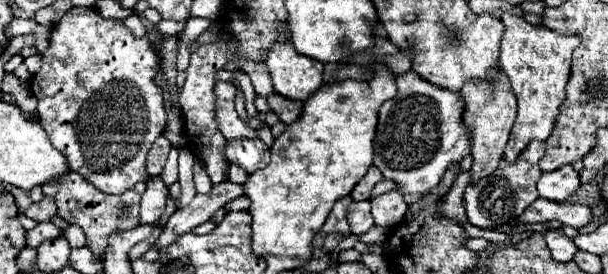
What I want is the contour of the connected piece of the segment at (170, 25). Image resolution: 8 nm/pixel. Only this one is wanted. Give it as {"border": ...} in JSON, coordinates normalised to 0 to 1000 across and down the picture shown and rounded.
{"border":[[[265,77],[265,84],[258,84],[258,113],[265,120],[265,128],[291,128],[291,120],[298,120],[304,106],[304,77]]]}

